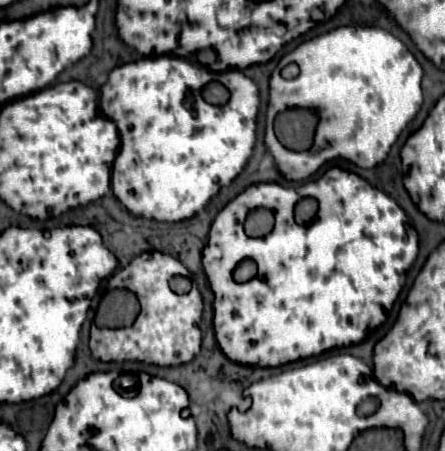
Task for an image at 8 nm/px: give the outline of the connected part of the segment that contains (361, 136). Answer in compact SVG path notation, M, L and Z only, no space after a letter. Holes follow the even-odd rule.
M339 27L325 35L319 35L315 39L309 39L301 43L297 49L293 49L289 55L285 55L277 69L271 75L269 83L269 107L267 107L267 135L265 143L275 157L281 173L287 179L301 181L317 173L327 161L333 159L347 159L359 167L375 167L381 163L387 155L391 145L399 139L401 131L415 119L423 105L423 89L421 89L421 77L423 69L419 61L413 57L413 53L403 45L401 39L397 39L393 33L379 29L379 27ZM289 63L299 65L299 75L293 79L283 79L281 69ZM289 107L307 107L317 111L319 125L315 133L315 143L309 151L289 151L285 149L277 137L273 135L273 119L279 111L285 111Z

